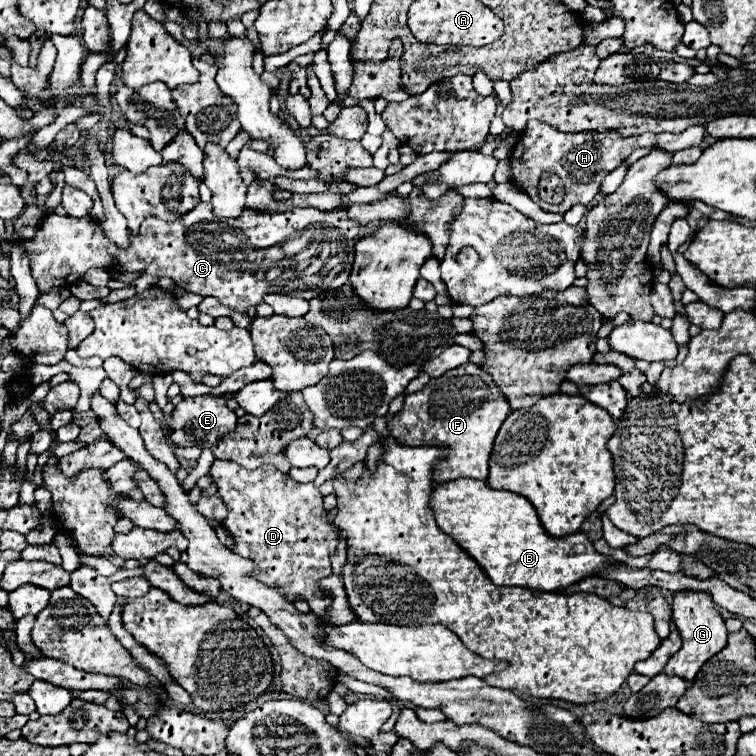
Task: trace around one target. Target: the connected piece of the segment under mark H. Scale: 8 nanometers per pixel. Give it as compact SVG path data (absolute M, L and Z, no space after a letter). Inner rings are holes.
M530 120L526 130L518 136L518 144L514 146L512 156L510 156L512 182L520 190L524 190L544 212L564 214L574 204L588 206L592 202L592 198L598 194L598 188L600 188L600 182L604 180L604 176L608 176L614 168L618 168L620 162L624 158L628 158L636 148L652 146L654 138L656 138L656 134L652 134L652 132L644 132L644 134L632 136L632 138L622 138L618 132L568 134L568 132L560 132L560 130L556 130L550 124L544 124L540 120ZM546 170L552 170L564 182L566 196L564 196L564 202L558 206L550 206L550 204L542 202L540 196L536 194L538 192L536 190L538 178Z

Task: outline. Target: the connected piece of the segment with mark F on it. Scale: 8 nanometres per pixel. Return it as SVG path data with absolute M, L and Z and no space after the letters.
M468 362L436 380L430 380L422 394L426 396L422 404L414 404L414 394L406 396L400 414L394 414L388 422L390 436L404 446L438 444L448 448L448 454L434 466L432 480L436 484L456 478L486 480L494 438L502 422L512 412L508 400L504 400L504 394L492 382L492 376L488 376L488 372L484 372L480 366Z

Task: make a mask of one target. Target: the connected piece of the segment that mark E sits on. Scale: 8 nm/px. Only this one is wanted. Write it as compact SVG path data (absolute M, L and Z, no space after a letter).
M204 394L194 398L184 398L172 412L172 418L168 422L168 438L178 448L198 446L198 448L212 448L224 434L232 432L236 428L236 414L226 406L224 396Z

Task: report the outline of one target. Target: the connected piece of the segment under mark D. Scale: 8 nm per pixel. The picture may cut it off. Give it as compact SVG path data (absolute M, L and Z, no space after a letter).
M214 460L210 474L212 474L214 482L218 484L220 500L224 500L224 504L228 508L228 516L222 524L226 526L226 530L230 532L230 536L234 540L232 552L254 562L254 572L252 572L254 578L262 580L268 586L280 588L280 594L292 604L296 600L308 602L310 612L318 618L324 618L328 612L328 604L332 604L332 596L328 596L328 592L324 592L324 588L320 588L320 580L332 574L330 556L336 552L338 538L336 538L336 532L332 530L332 526L328 524L320 490L312 482L300 484L300 482L292 480L288 474L284 474L278 468L272 468L268 464L264 468L246 470L236 462Z

